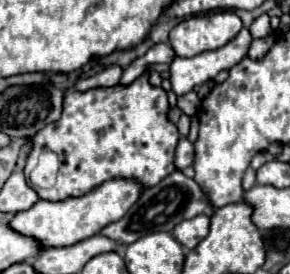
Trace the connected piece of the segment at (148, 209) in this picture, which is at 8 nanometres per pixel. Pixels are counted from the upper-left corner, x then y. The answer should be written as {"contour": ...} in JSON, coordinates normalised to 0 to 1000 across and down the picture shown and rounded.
{"contour":[[[607,620],[579,650],[566,650],[545,679],[510,686],[476,723],[469,752],[455,752],[455,766],[441,766],[441,781],[428,796],[414,796],[407,810],[359,832],[352,854],[400,876],[407,891],[441,898],[441,891],[469,883],[469,869],[490,869],[497,854],[593,847],[621,810],[634,810],[648,796],[676,796],[683,781],[731,788],[738,774],[745,774],[745,759],[731,752],[731,737],[717,737],[717,708],[703,708],[703,693],[683,679],[683,664],[662,650],[641,650],[621,620]]]}

